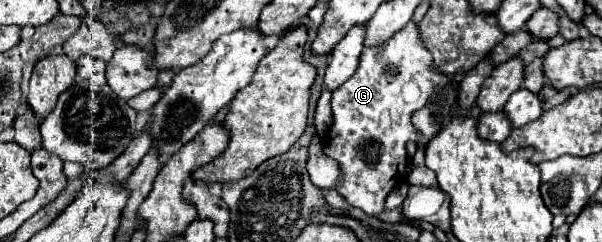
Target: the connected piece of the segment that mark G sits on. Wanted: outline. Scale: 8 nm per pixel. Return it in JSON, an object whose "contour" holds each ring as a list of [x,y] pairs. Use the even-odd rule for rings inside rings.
{"contour":[[[410,21],[408,25],[404,25],[404,29],[400,29],[400,33],[394,33],[384,45],[380,45],[380,49],[364,49],[362,55],[360,55],[360,63],[358,63],[358,69],[356,73],[344,83],[340,85],[340,89],[334,89],[332,91],[332,111],[334,111],[334,123],[332,123],[332,129],[328,131],[326,135],[326,141],[324,141],[324,153],[328,157],[332,157],[340,169],[342,169],[342,185],[338,185],[338,193],[352,205],[352,207],[358,207],[362,209],[364,213],[368,215],[378,215],[382,209],[384,209],[384,199],[386,195],[406,179],[408,175],[408,151],[406,151],[406,143],[408,141],[414,141],[418,143],[420,141],[420,131],[412,125],[412,113],[416,109],[422,109],[422,105],[428,105],[428,101],[432,99],[432,93],[436,93],[436,89],[442,89],[444,85],[448,85],[448,77],[444,77],[442,73],[436,73],[434,71],[434,61],[432,61],[432,55],[428,53],[428,49],[424,49],[424,43],[420,41],[420,27],[416,21]]]}

